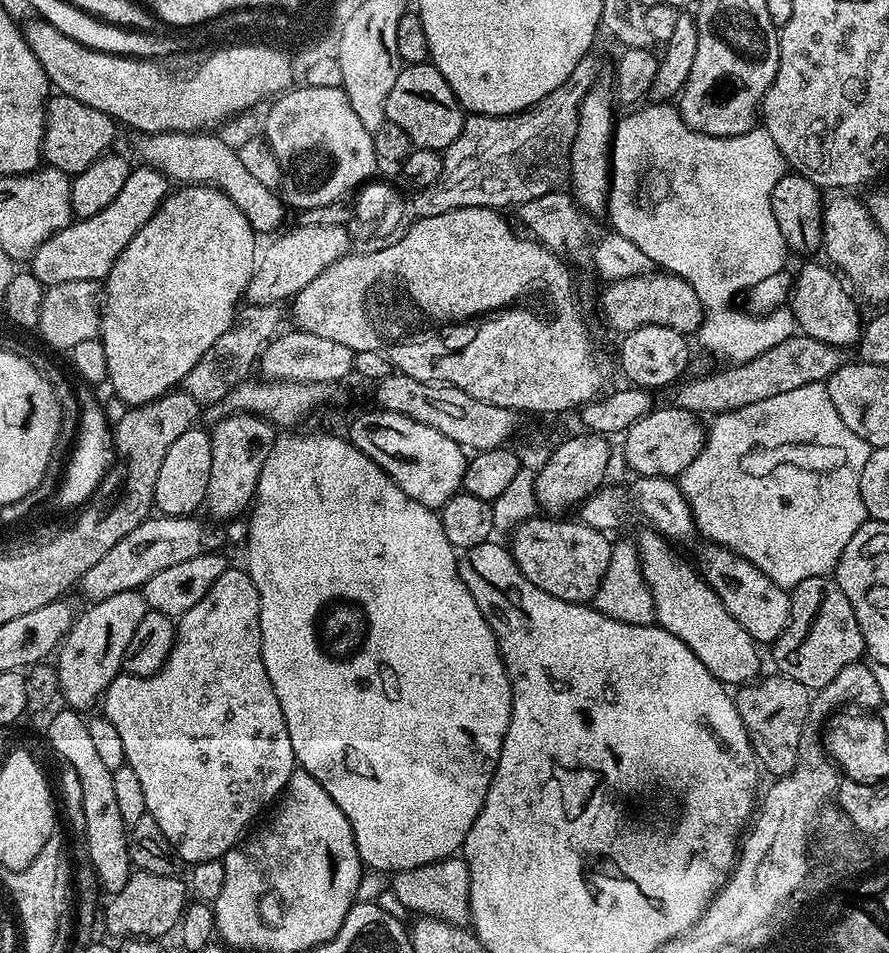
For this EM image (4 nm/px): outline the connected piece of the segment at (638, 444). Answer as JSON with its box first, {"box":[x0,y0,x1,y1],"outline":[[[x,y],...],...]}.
{"box":[623,406,706,478],"outline":[[[675,406],[667,407],[653,407],[652,411],[638,418],[638,422],[634,422],[634,426],[623,433],[624,460],[633,468],[636,476],[679,478],[702,450],[706,435],[705,421],[695,412]]]}

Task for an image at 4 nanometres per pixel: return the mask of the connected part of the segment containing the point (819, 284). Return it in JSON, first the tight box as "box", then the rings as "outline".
{"box":[790,262,862,348],"outline":[[[804,262],[800,273],[795,273],[791,285],[790,307],[792,306],[792,316],[799,327],[797,329],[803,335],[839,348],[855,345],[862,331],[862,319],[860,320],[860,312],[852,301],[853,293],[844,289],[845,281],[827,263],[808,263],[812,262]]]}

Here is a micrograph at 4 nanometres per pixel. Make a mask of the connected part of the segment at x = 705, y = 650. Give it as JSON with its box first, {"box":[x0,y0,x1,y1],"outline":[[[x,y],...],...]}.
{"box":[634,531,761,686],"outline":[[[647,531],[642,533],[640,537],[635,537],[634,543],[636,553],[640,558],[640,573],[643,574],[644,581],[648,583],[648,590],[654,602],[655,623],[659,627],[665,628],[670,634],[674,634],[674,638],[682,638],[682,642],[686,642],[686,646],[690,646],[690,650],[694,650],[694,654],[698,654],[698,662],[702,662],[702,666],[706,666],[706,670],[710,670],[710,674],[714,674],[714,678],[718,678],[721,684],[725,686],[751,684],[761,675],[761,649],[756,641],[750,638],[750,634],[746,634],[746,630],[742,630],[742,626],[738,626],[738,622],[734,622],[730,610],[726,610],[726,606],[722,606],[718,594],[714,594],[714,590],[708,587],[708,583],[705,582],[699,571],[693,565],[691,568],[672,549],[675,547],[659,532]]]}

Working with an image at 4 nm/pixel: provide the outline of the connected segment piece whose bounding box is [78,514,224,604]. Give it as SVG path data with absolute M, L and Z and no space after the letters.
M163 514L149 515L143 520L122 542L114 542L106 554L102 554L95 566L90 566L86 574L80 579L78 592L88 599L88 602L97 604L106 598L114 598L114 594L134 592L143 589L154 574L166 570L170 566L178 566L178 562L186 562L189 558L201 556L203 552L219 549L224 536L216 528L207 528L202 521L191 516L165 516Z

